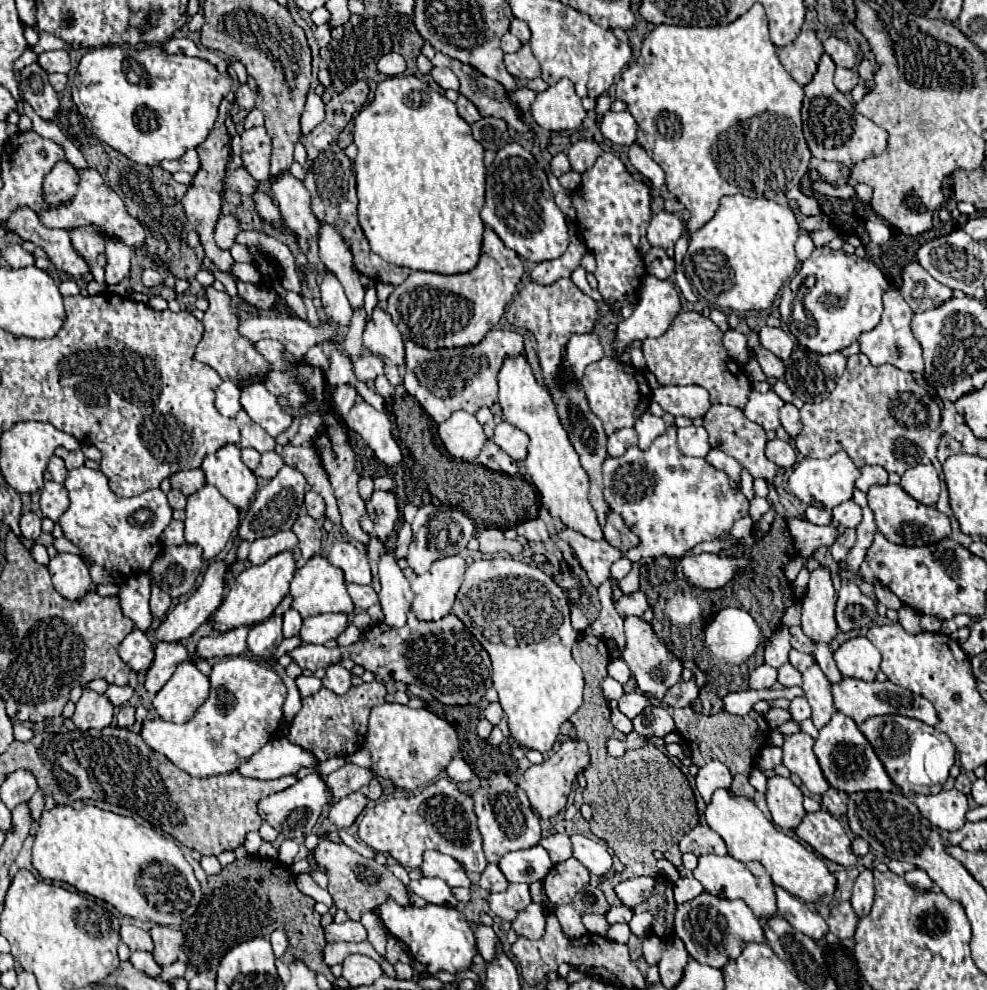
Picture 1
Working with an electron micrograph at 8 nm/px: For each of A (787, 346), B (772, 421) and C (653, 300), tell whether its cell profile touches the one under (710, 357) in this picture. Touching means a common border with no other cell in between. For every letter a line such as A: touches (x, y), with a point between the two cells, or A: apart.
A: apart
B: touches (746, 400)
C: touches (664, 332)

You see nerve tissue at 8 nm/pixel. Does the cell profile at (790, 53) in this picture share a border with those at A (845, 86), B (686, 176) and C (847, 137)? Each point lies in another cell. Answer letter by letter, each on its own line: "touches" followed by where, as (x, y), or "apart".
A: apart
B: touches (787, 70)
C: touches (815, 71)

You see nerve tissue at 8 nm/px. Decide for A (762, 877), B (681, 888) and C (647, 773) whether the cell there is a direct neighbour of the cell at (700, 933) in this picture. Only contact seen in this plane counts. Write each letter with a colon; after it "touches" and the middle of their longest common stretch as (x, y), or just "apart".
A: touches (735, 899)
B: touches (692, 898)
C: touches (673, 921)

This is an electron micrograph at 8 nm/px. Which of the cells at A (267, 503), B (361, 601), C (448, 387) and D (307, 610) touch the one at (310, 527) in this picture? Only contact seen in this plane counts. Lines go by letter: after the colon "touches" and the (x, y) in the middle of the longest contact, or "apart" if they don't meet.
A: touches (295, 521)
B: apart
C: apart
D: touches (311, 557)

